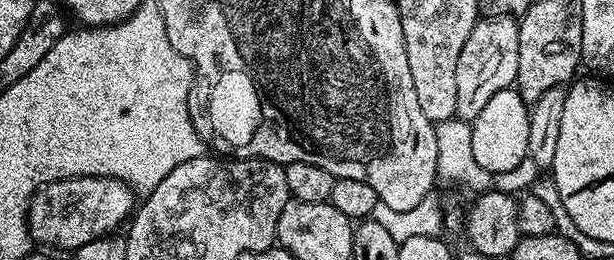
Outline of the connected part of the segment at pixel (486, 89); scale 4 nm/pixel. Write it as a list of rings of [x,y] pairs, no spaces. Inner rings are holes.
[[[484,16],[477,21],[476,26],[466,36],[466,44],[462,44],[462,56],[458,56],[458,72],[454,72],[454,80],[458,83],[458,104],[456,117],[463,122],[472,122],[486,108],[490,96],[509,89],[518,76],[518,32],[519,21],[512,16]]]

